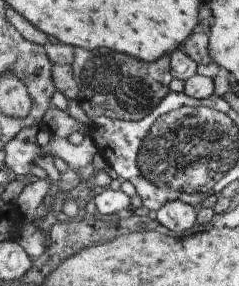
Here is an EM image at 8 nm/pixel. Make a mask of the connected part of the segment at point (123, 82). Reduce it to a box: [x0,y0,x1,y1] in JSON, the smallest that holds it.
[70,49,170,122]

